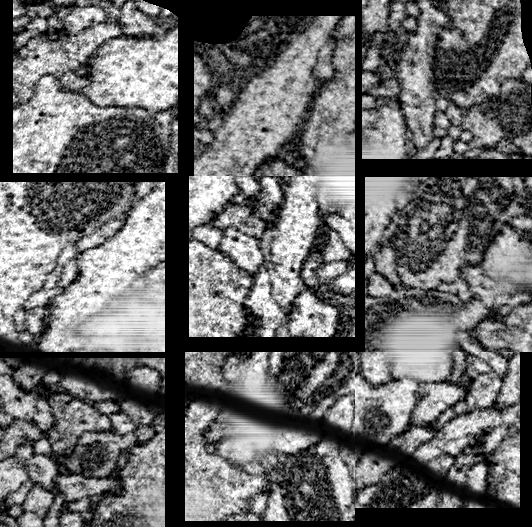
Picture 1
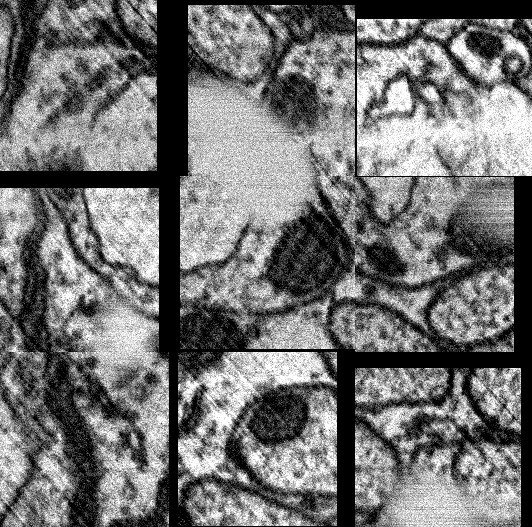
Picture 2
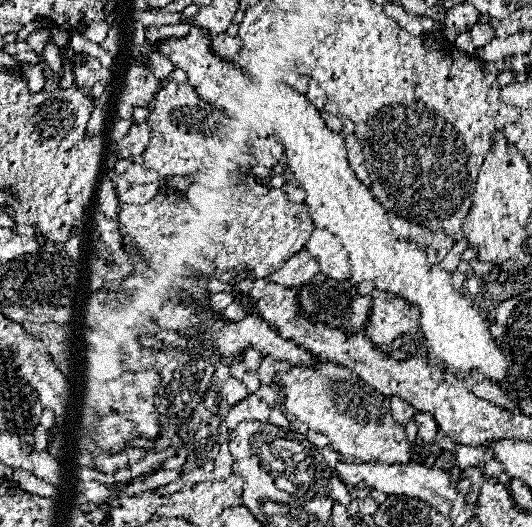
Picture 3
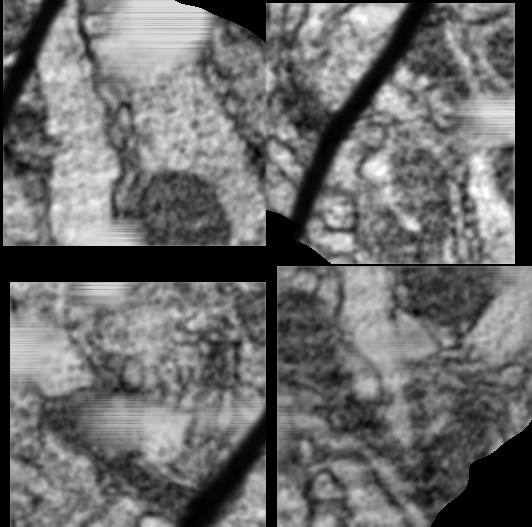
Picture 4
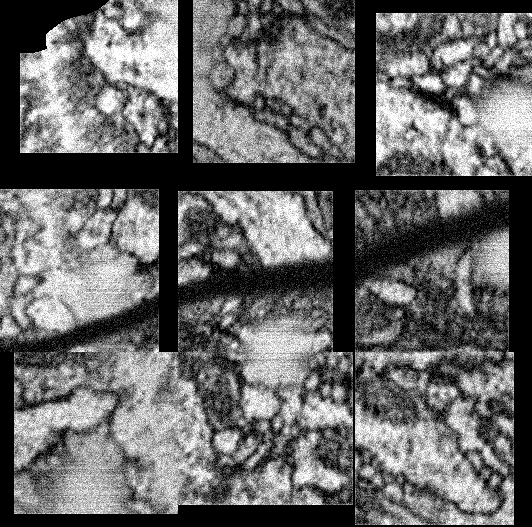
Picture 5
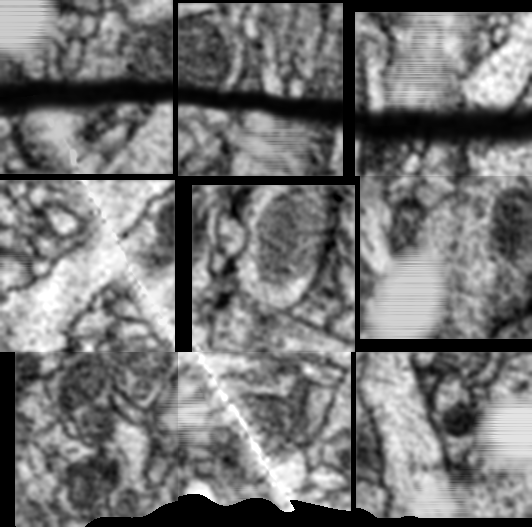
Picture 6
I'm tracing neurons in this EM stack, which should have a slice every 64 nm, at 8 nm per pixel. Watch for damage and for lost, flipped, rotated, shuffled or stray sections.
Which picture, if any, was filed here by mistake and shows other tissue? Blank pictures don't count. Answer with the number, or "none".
2

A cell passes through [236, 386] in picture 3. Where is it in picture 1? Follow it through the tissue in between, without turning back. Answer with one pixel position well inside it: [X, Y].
[380, 286]

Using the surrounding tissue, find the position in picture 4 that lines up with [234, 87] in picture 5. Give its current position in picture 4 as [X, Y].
[98, 43]

